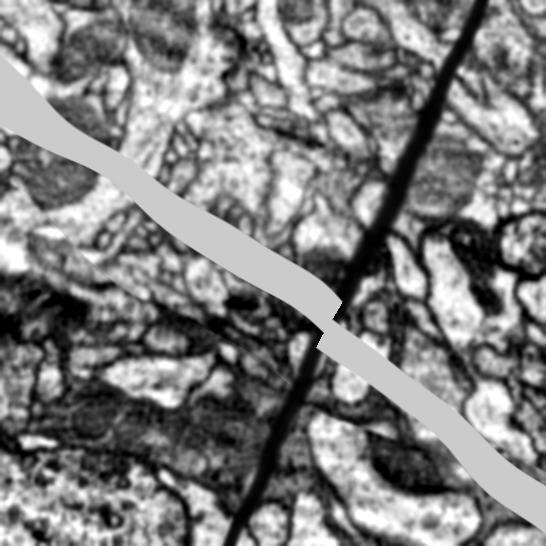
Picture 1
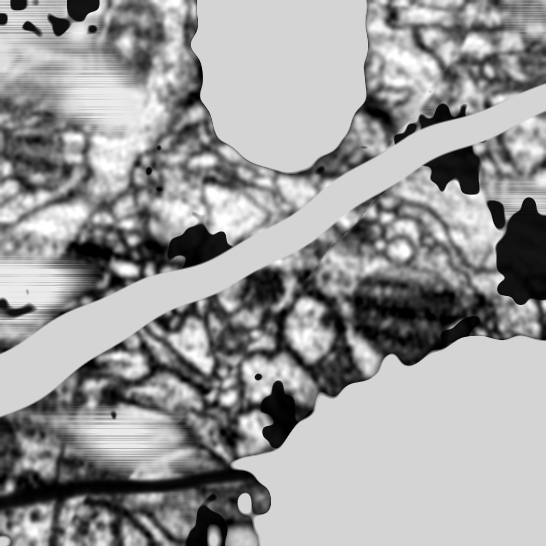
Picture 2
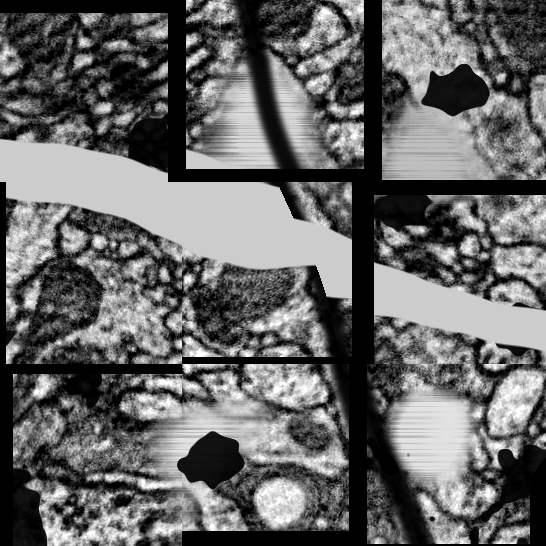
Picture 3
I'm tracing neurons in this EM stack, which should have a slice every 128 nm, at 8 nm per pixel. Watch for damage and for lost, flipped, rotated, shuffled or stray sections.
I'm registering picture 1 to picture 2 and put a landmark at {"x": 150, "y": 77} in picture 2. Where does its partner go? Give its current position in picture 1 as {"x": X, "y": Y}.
{"x": 182, "y": 50}

